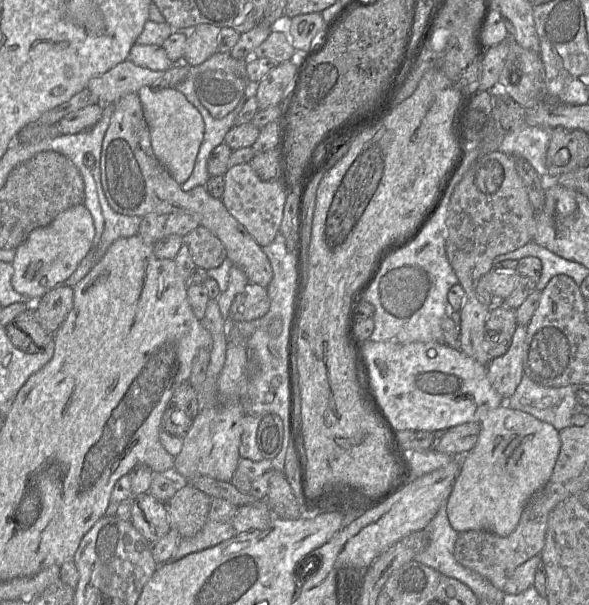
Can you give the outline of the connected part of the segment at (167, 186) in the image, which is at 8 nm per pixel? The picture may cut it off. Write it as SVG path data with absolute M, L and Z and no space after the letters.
M138 94L123 95L113 106L100 156L101 185L111 208L128 216L182 213L196 217L200 226L219 238L225 246L227 257L245 272L249 282L267 288L273 278L271 263L247 229L228 212L221 199L208 194L204 185L183 191L154 155Z

